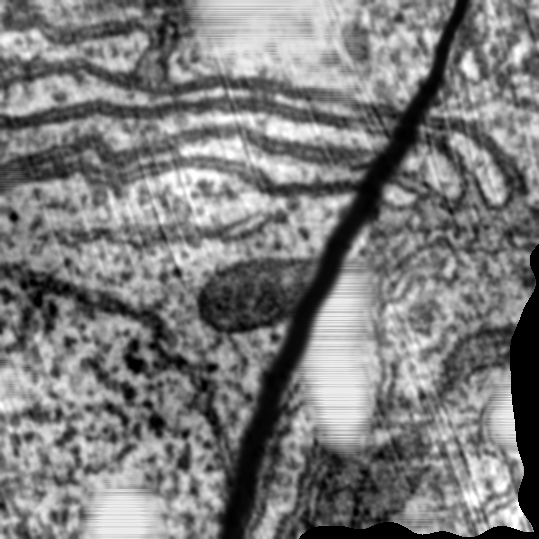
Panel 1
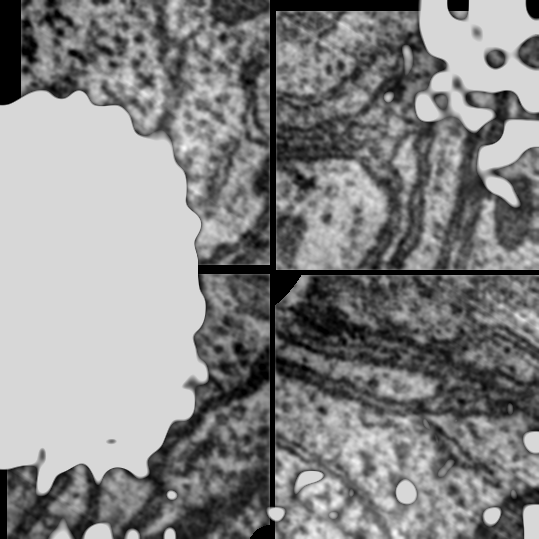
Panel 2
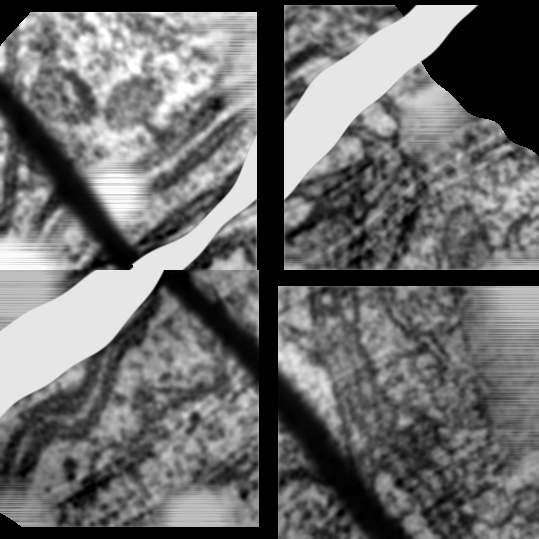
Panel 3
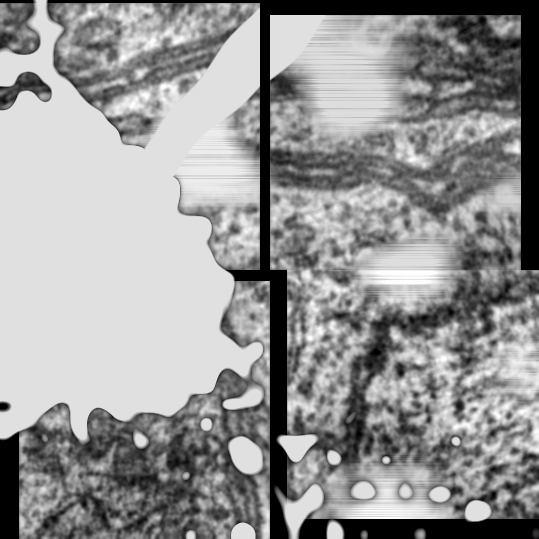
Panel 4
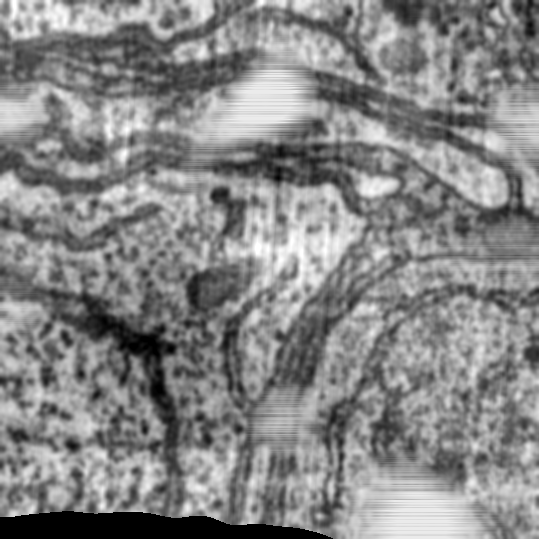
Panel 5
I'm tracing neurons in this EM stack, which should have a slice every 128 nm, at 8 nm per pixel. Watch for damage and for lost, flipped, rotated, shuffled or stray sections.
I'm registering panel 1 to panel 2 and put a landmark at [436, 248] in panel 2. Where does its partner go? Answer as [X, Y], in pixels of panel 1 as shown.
[369, 145]

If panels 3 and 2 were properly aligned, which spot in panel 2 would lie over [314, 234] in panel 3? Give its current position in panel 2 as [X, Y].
[375, 164]

